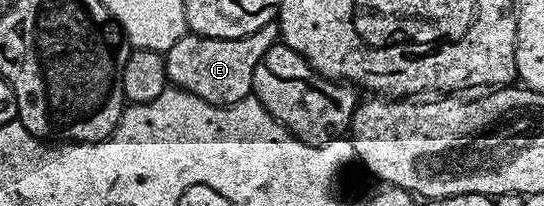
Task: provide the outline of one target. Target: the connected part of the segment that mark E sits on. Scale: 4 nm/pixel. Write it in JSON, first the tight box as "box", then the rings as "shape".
{"box":[164,22,279,107],"shape":[[[276,22],[263,25],[254,35],[238,39],[216,39],[187,33],[170,51],[164,52],[165,68],[170,84],[191,93],[216,107],[230,107],[242,99],[250,98],[253,90],[255,65],[278,42],[279,27]]]}

